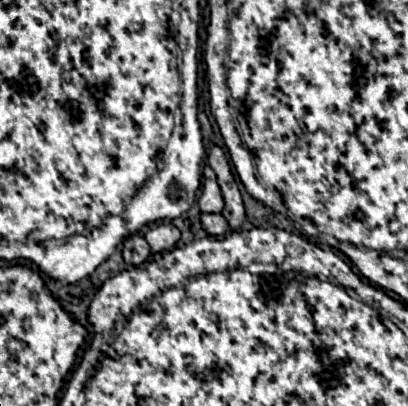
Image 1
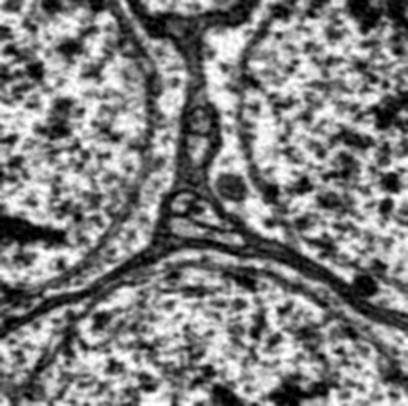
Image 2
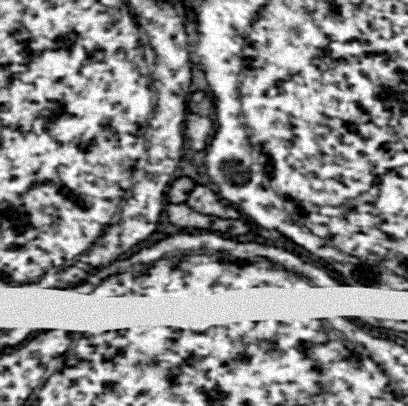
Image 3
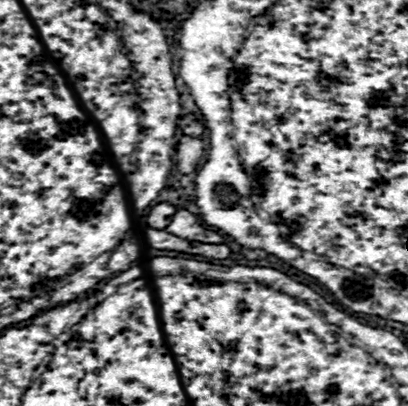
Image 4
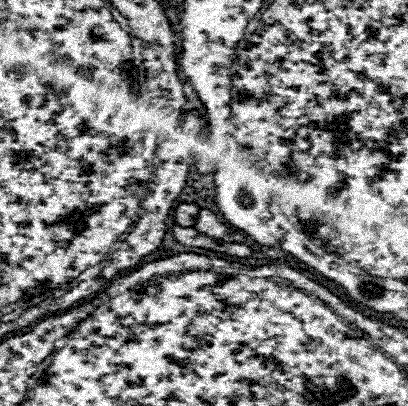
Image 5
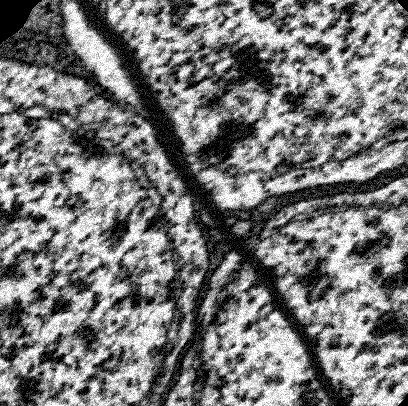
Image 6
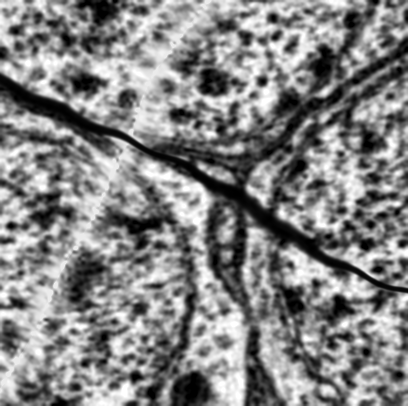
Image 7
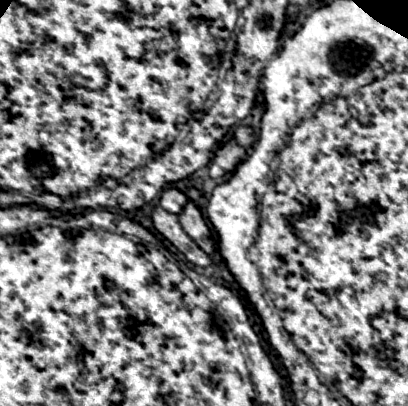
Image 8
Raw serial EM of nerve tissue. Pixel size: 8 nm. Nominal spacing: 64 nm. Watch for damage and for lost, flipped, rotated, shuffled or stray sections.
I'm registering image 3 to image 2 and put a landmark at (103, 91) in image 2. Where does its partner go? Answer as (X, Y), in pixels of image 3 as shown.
(104, 72)

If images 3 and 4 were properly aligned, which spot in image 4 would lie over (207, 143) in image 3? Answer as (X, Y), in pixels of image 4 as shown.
(197, 165)

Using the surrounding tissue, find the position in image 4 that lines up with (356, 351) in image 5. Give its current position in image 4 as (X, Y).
(338, 352)

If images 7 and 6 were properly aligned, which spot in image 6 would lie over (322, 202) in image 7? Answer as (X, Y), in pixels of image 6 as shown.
(130, 275)

